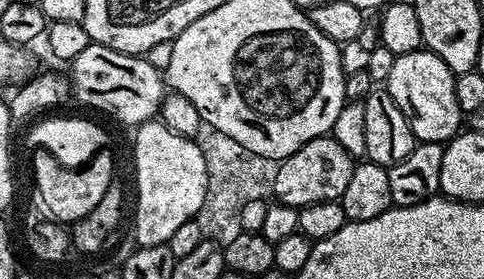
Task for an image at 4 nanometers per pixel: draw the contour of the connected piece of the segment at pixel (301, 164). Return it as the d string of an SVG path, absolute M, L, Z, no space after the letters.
M331 135L311 139L311 143L299 147L295 155L280 162L272 196L280 204L290 205L295 210L324 201L336 201L341 198L343 191L347 191L354 164L355 158L347 155L347 151L343 151L343 147L339 147Z

